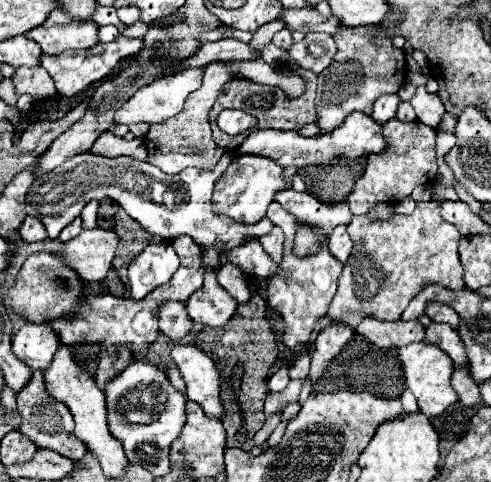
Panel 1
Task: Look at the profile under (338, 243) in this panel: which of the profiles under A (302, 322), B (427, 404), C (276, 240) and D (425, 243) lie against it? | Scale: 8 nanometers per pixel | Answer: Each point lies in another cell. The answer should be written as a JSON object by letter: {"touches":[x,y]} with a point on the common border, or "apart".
{"A":{"touches":[331,252]},"B":"apart","C":"apart","D":{"touches":[352,243]}}

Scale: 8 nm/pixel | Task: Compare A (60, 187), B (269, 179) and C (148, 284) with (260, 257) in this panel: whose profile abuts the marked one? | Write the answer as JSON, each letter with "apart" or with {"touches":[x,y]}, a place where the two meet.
{"A":{"touches":[241,243]},"B":"apart","C":"apart"}

